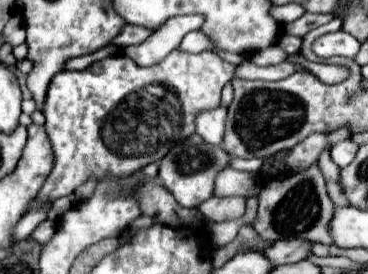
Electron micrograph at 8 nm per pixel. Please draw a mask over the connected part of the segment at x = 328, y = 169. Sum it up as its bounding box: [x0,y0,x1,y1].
[320,149,348,207]

